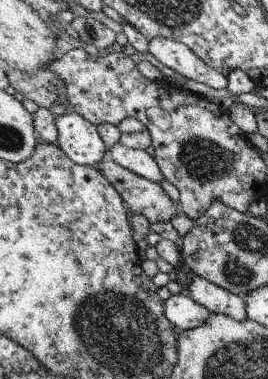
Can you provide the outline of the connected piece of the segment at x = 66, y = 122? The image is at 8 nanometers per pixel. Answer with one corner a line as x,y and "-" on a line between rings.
74,111
55,119
58,130
57,145
74,163
97,166
108,153
97,126

